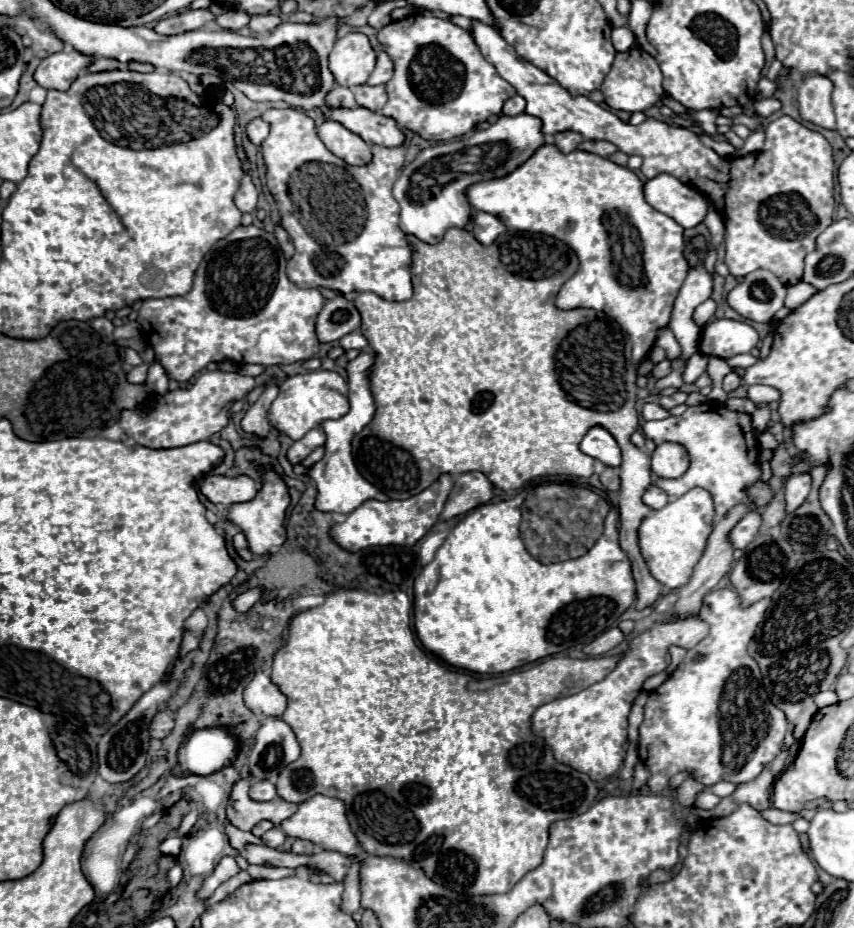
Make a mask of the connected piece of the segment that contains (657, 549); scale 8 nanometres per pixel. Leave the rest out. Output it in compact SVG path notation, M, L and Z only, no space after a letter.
M692 489L686 495L670 501L662 509L652 511L638 529L642 557L656 581L670 589L678 589L690 581L692 569L702 557L702 547L712 531L714 501L706 489Z

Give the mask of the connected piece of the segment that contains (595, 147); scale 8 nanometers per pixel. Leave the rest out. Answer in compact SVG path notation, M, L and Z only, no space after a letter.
M582 141L578 145L578 149L588 151L588 153L596 153L600 157L610 157L616 151L616 147L612 143L608 143L608 141Z

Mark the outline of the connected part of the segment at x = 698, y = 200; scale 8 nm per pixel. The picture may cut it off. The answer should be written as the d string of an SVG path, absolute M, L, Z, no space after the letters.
M666 173L646 181L644 193L646 201L656 211L670 215L684 229L700 225L708 213L708 203L704 201L702 193L694 191L692 187L686 187L686 183Z

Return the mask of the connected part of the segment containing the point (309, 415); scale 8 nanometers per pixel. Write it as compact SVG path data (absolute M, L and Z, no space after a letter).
M310 371L302 375L290 375L282 381L278 397L268 409L268 419L274 429L284 431L292 441L300 439L310 427L318 427L326 419L340 419L350 409L348 405L348 385L336 371Z

